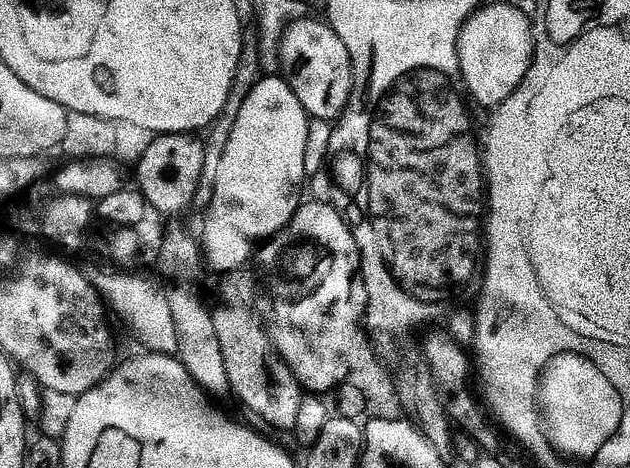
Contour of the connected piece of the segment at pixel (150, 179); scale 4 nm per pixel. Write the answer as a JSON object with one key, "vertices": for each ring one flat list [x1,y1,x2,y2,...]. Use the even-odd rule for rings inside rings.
{"vertices":[[185,133,155,136,148,151,138,160,136,170,138,170,138,189,142,192,140,197,151,210,154,208,156,212,163,213,166,217,174,217,193,203,194,196,198,193,198,184,202,181,202,172,206,169,206,149,197,139,199,139,197,136]]}

